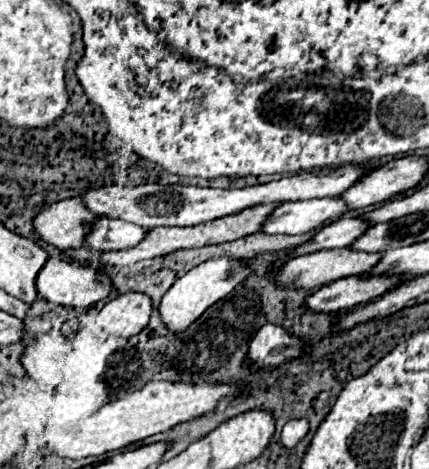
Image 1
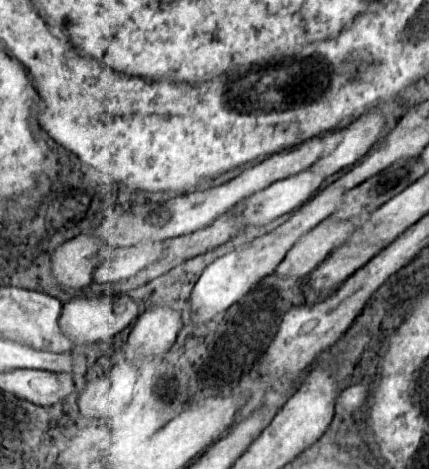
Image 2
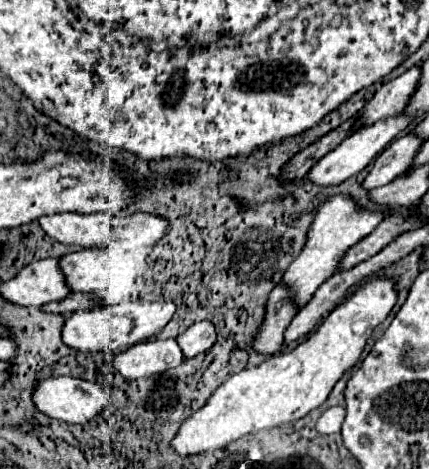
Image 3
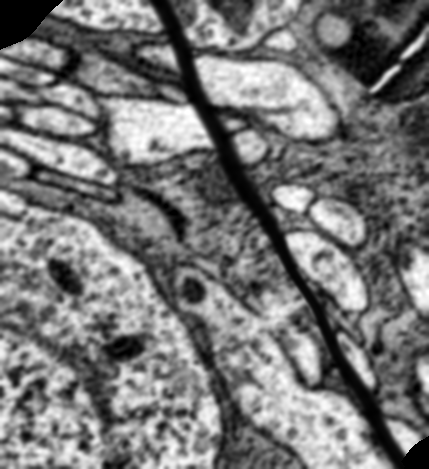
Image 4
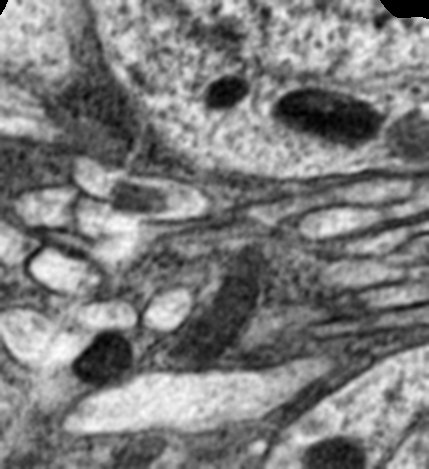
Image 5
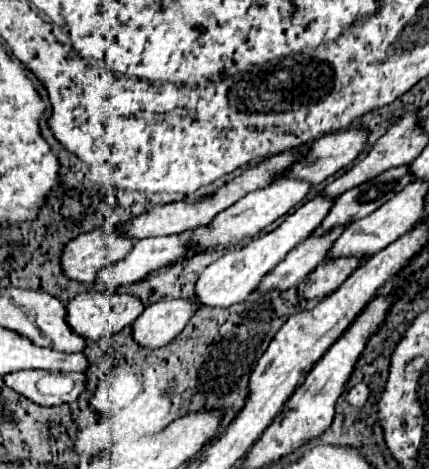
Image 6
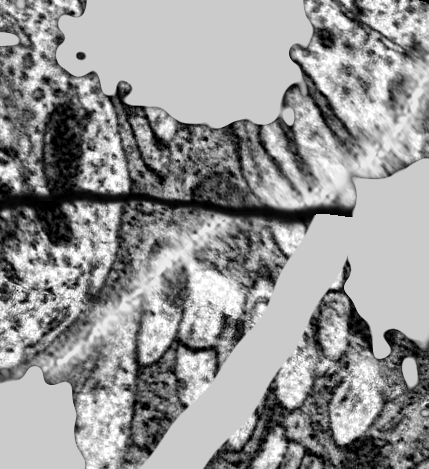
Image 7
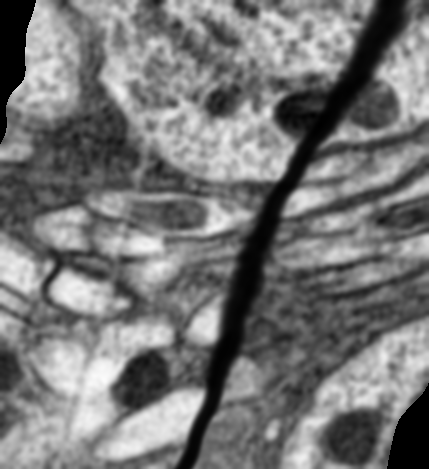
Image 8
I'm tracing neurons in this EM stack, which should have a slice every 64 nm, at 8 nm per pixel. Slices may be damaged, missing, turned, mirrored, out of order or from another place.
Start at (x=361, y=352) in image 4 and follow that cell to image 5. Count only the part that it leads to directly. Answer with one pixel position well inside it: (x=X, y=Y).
(x=39, y=208)

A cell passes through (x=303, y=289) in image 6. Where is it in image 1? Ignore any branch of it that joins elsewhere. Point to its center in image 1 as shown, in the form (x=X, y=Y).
(x=349, y=293)

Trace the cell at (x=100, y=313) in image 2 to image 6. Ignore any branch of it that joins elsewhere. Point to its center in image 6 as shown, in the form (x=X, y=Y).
(x=95, y=315)

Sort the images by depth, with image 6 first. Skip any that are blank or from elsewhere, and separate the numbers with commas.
6, 2, 1, 8, 5, 7, 3, 4

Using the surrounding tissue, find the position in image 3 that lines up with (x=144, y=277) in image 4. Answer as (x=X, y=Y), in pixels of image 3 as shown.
(x=224, y=139)

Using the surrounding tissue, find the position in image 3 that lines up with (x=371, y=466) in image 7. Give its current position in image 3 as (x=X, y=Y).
(x=28, y=435)

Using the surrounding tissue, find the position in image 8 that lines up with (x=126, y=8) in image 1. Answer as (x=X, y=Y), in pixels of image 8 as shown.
(x=146, y=16)

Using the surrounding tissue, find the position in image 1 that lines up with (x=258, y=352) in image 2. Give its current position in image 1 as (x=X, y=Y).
(x=223, y=359)

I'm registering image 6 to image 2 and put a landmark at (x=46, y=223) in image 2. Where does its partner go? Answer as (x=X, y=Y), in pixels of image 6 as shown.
(x=46, y=223)

